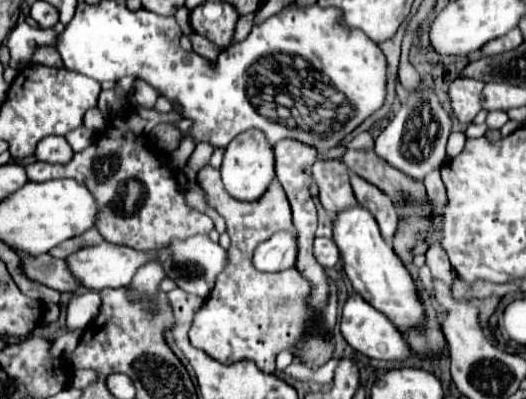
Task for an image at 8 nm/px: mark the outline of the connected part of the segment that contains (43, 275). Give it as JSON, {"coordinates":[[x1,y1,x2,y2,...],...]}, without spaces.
{"coordinates":[[49,254,41,256,31,256,27,260,21,260,23,272,31,278,37,280,57,292,77,292,81,288,79,280,73,276,71,270,67,270,67,262,59,258,51,258]]}

